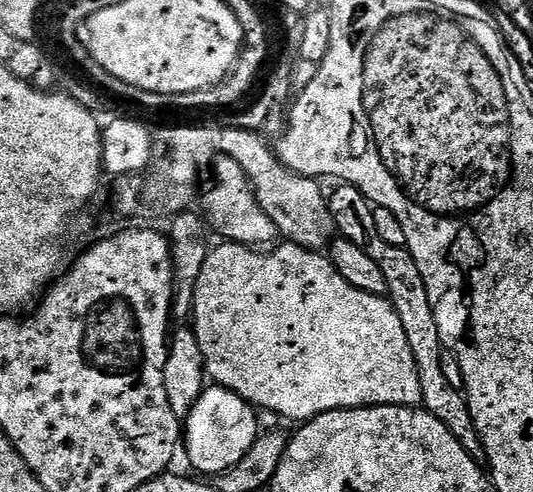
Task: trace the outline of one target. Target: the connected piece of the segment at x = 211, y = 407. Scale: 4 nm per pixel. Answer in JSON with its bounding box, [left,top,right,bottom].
[184,384,260,475]

